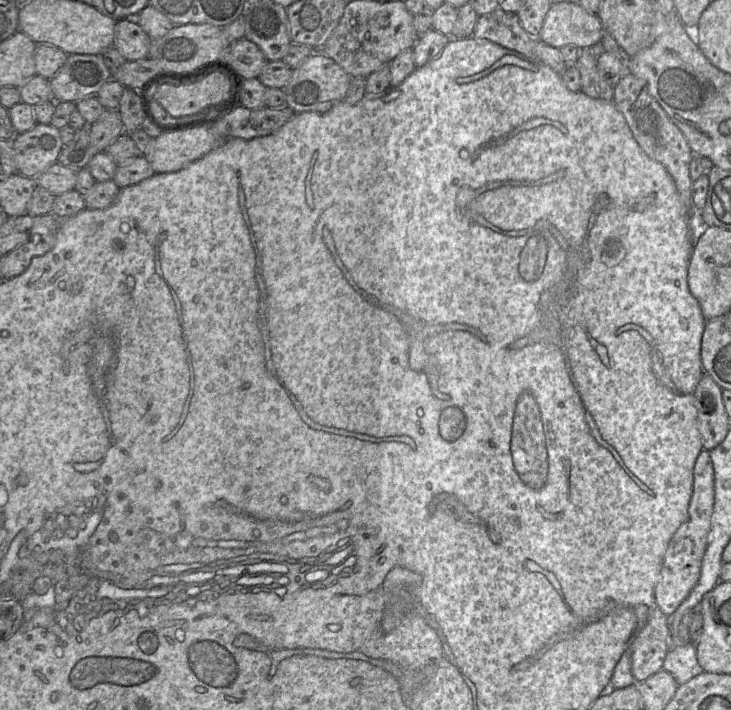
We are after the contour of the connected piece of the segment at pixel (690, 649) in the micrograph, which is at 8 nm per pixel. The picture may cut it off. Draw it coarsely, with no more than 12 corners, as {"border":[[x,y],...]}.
{"border":[[692,643],[668,648],[662,669],[678,685],[704,672]]}

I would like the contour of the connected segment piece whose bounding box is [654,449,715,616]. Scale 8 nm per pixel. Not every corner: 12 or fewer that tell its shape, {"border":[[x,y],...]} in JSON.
{"border":[[694,464],[688,518],[671,538],[654,589],[671,616],[700,578],[714,508],[714,469]]}

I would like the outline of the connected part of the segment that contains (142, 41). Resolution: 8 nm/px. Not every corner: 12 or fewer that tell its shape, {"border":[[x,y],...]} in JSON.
{"border":[[116,21],[113,46],[127,61],[147,58],[139,24]]}

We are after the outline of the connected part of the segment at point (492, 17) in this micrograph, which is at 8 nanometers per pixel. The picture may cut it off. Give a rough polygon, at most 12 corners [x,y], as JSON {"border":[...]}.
{"border":[[499,6],[478,17],[473,37],[535,57],[540,39]]}

